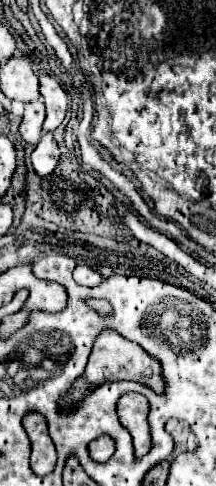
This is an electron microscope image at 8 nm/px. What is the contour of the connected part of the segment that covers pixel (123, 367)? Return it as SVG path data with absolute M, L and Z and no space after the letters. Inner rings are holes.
M102 330L98 336L96 336L96 342L92 346L92 354L90 354L90 362L86 366L86 374L84 374L84 380L80 380L76 384L76 390L70 390L68 394L62 396L60 401L60 408L62 412L68 413L73 411L80 400L87 396L91 392L91 386L94 384L102 384L102 382L114 382L114 380L136 380L136 382L142 382L146 384L148 388L151 388L157 394L163 394L165 391L165 382L161 373L161 365L152 358L142 346L138 346L136 342L130 342L130 340L124 340L124 338L116 338L114 342L114 336L118 336L114 330ZM114 346L126 346L126 348L114 348Z

